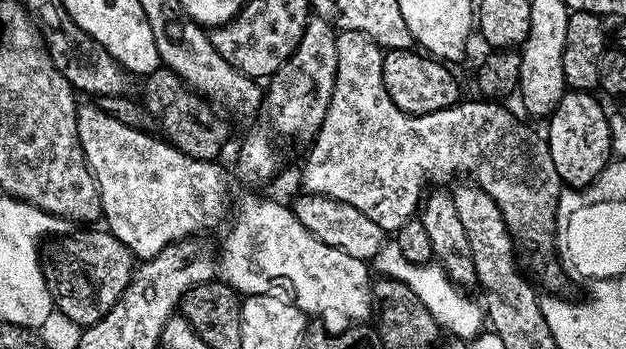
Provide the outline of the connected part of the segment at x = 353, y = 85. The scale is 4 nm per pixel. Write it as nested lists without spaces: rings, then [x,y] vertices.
[[[360,30],[339,31],[336,50],[338,77],[334,80],[332,98],[324,122],[309,145],[310,153],[307,154],[306,165],[302,168],[303,189],[336,198],[340,202],[348,202],[348,206],[356,206],[360,214],[368,214],[368,218],[372,218],[372,222],[376,222],[376,226],[380,226],[383,233],[394,234],[415,215],[424,196],[422,183],[426,179],[446,180],[455,168],[466,175],[463,177],[484,189],[492,202],[496,202],[511,237],[519,245],[522,243],[524,247],[534,251],[534,256],[538,259],[534,268],[538,271],[539,278],[550,288],[560,287],[565,282],[567,273],[555,257],[555,261],[550,257],[550,248],[552,252],[556,236],[551,225],[550,228],[546,225],[546,220],[557,221],[558,199],[564,191],[564,185],[556,174],[556,162],[552,162],[545,135],[538,133],[537,136],[524,121],[517,120],[502,105],[504,103],[490,98],[463,99],[451,108],[436,110],[423,116],[410,116],[401,112],[392,102],[392,98],[388,98],[388,90],[382,77],[384,52],[372,38],[368,38],[368,34],[360,34]]]

